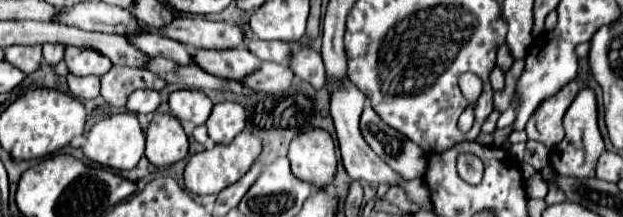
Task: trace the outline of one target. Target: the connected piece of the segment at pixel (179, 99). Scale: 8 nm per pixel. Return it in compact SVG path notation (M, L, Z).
M177 90L169 96L169 108L171 114L181 122L193 122L199 126L207 122L213 104L199 90Z

